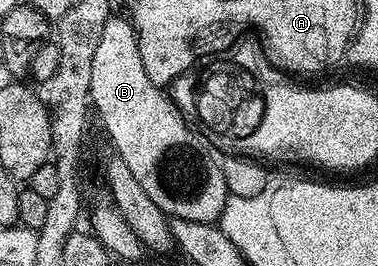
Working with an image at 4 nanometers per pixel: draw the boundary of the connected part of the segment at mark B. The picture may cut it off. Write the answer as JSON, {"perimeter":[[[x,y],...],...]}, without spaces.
{"perimeter":[[[108,18],[102,28],[91,66],[90,93],[95,118],[100,118],[116,146],[115,154],[126,161],[150,201],[172,219],[216,223],[230,197],[220,163],[212,160],[213,152],[185,123],[175,102],[146,77],[142,53],[138,53],[138,37],[127,18]]]}

